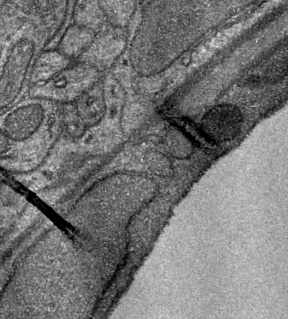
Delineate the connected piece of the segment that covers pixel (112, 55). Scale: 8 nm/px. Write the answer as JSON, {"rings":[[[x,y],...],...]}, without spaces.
{"rings":[[[111,26],[104,33],[97,34],[94,41],[74,61],[96,67],[103,74],[111,72],[126,46],[126,29]]]}

